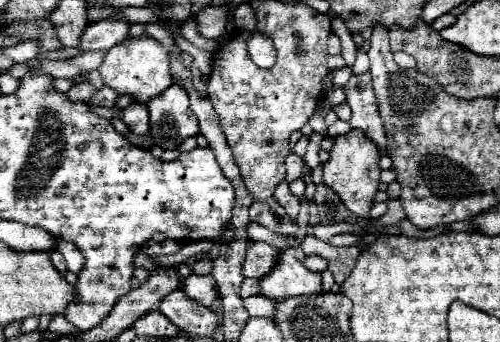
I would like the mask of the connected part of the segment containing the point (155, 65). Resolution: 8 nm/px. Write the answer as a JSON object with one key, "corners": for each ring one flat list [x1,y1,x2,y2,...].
{"corners":[[149,34,143,36,129,36,123,42,119,42,117,46,113,46,105,58,103,64,99,66,99,74,103,78,103,82,117,90,119,94,131,94,135,96,135,100,139,102,147,102,153,96,161,94,171,82,169,78,169,60,167,60,167,50,165,46,155,40]]}

